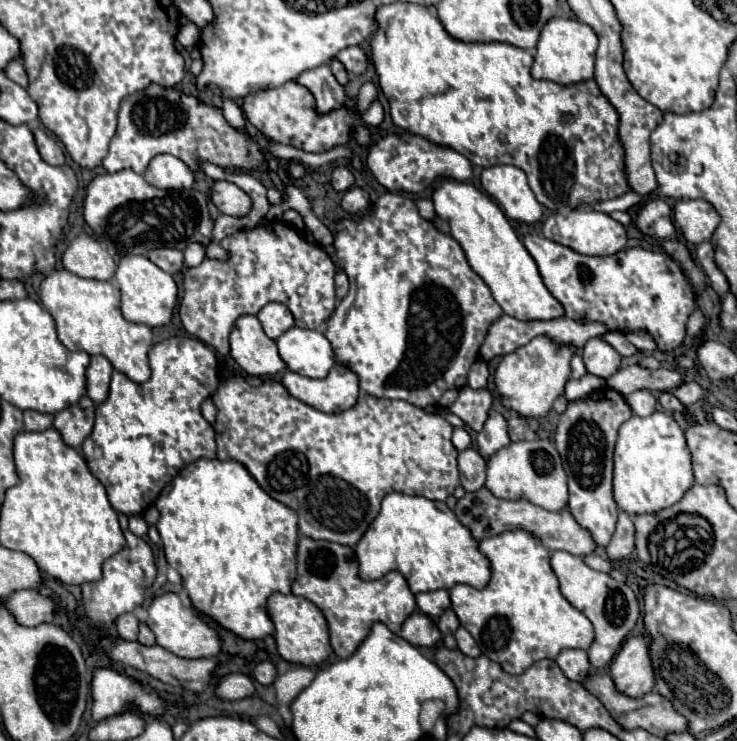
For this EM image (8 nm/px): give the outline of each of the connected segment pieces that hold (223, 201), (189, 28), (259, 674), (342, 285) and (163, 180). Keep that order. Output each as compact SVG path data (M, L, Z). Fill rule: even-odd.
M226 180L214 182L214 186L212 186L212 202L216 204L216 208L222 214L236 216L236 218L246 216L252 210L250 196L244 190L240 190L236 184L226 182Z
M188 22L188 24L186 24L184 28L180 28L180 32L176 34L176 40L178 40L184 48L198 44L198 38L200 38L200 30L198 30L192 22Z
M260 662L260 664L254 668L254 678L256 678L260 684L272 684L274 678L276 678L276 668L274 668L274 664L270 664L270 662Z
M338 272L334 284L336 284L336 298L342 300L348 294L348 276L344 272Z
M158 154L144 170L144 178L156 188L190 188L194 182L194 172L176 156Z

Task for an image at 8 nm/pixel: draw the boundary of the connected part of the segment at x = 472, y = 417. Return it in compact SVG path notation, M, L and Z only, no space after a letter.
M470 386L460 390L460 396L454 400L454 404L442 408L446 412L452 412L460 416L474 432L482 430L482 424L488 418L488 410L492 406L492 392L482 388L482 390L472 390Z

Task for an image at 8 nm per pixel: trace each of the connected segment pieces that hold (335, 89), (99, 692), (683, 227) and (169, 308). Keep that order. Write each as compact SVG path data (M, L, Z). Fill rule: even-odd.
M326 64L302 72L296 82L304 88L310 90L310 94L316 100L316 112L318 114L328 114L336 108L342 108L346 102L346 92L344 86L338 84L334 74Z
M98 668L92 680L92 718L96 722L126 712L128 704L136 704L144 716L160 716L164 712L164 700L158 694L146 692L138 682L116 670Z
M680 200L674 206L674 218L682 236L692 244L710 240L720 224L720 214L706 200Z
M122 256L116 268L114 276L120 292L122 292L122 314L128 322L138 322L138 324L148 324L148 326L164 326L170 322L174 306L176 306L176 296L178 288L174 278L158 268L148 256Z

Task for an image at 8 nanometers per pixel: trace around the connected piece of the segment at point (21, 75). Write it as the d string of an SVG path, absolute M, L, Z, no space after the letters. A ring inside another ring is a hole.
M20 58L12 60L12 62L4 68L4 74L6 74L12 82L16 82L18 86L22 86L22 88L28 86L28 76L26 76L26 72L24 72L24 66L22 66L22 60L20 60Z

